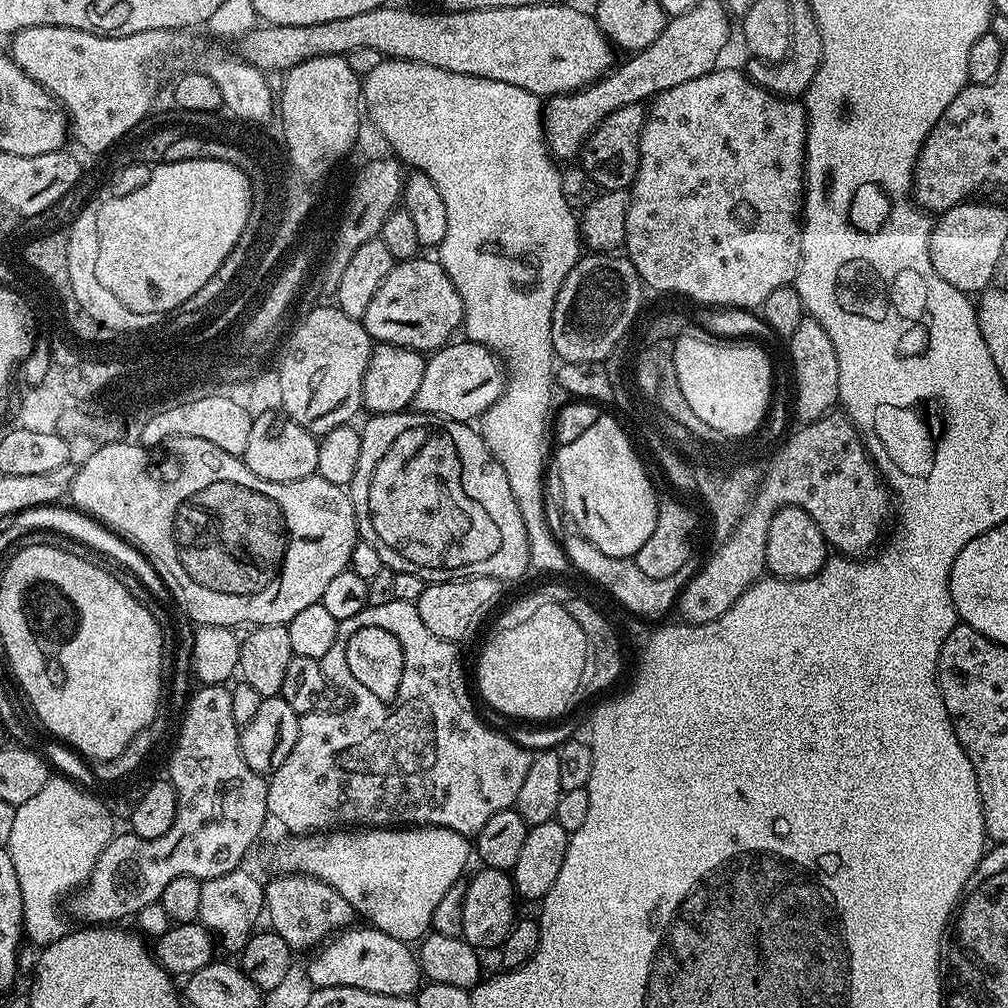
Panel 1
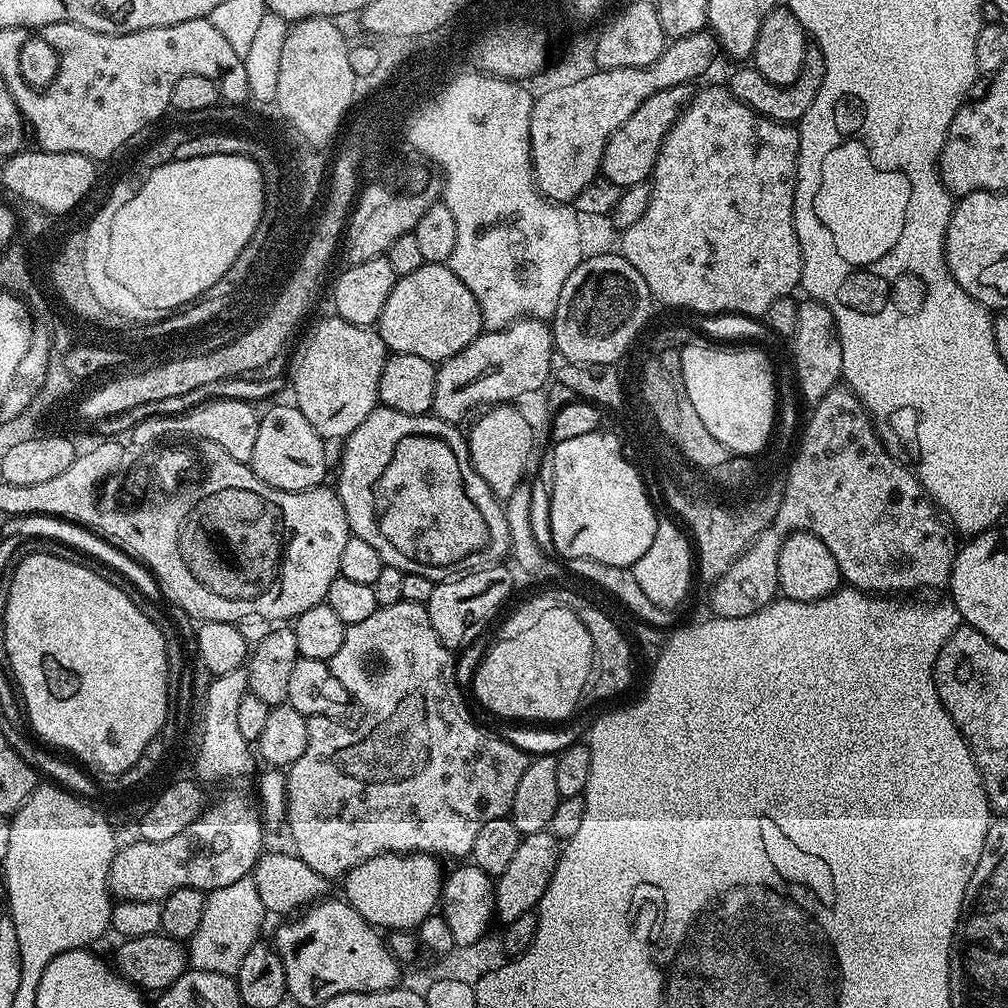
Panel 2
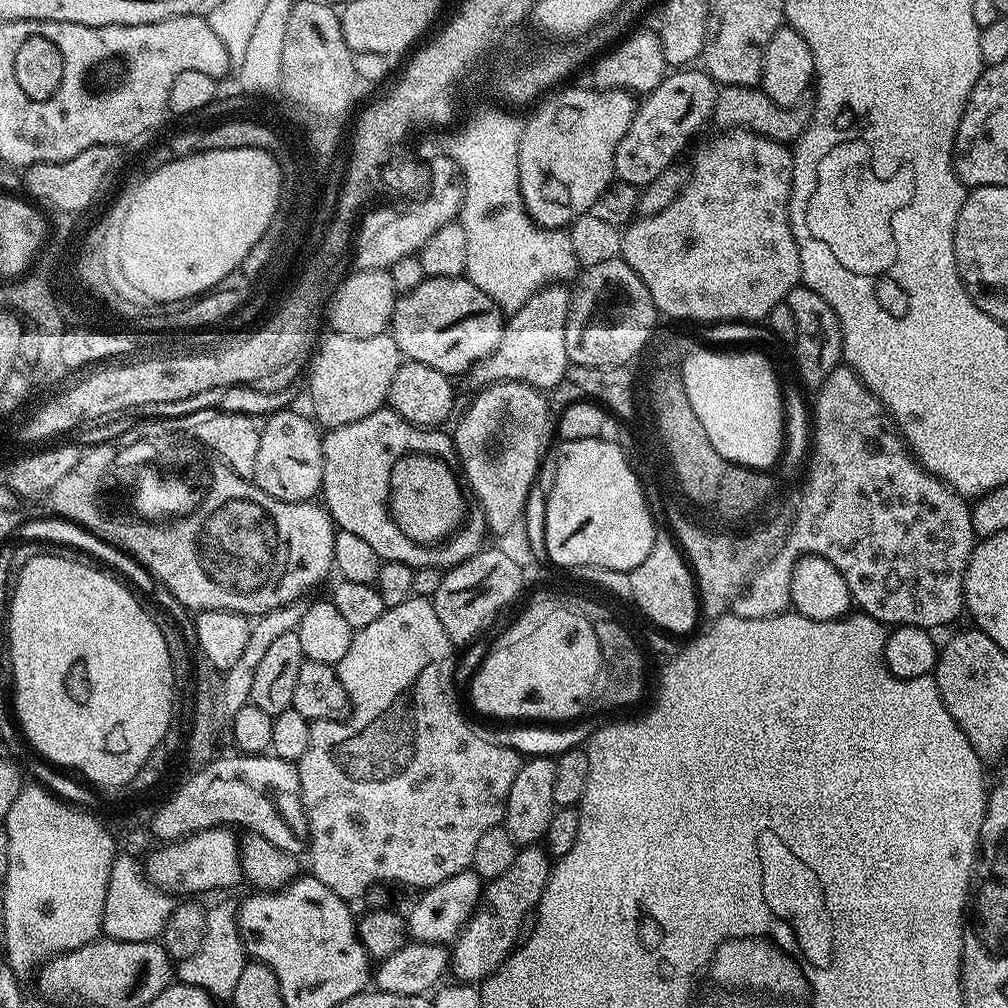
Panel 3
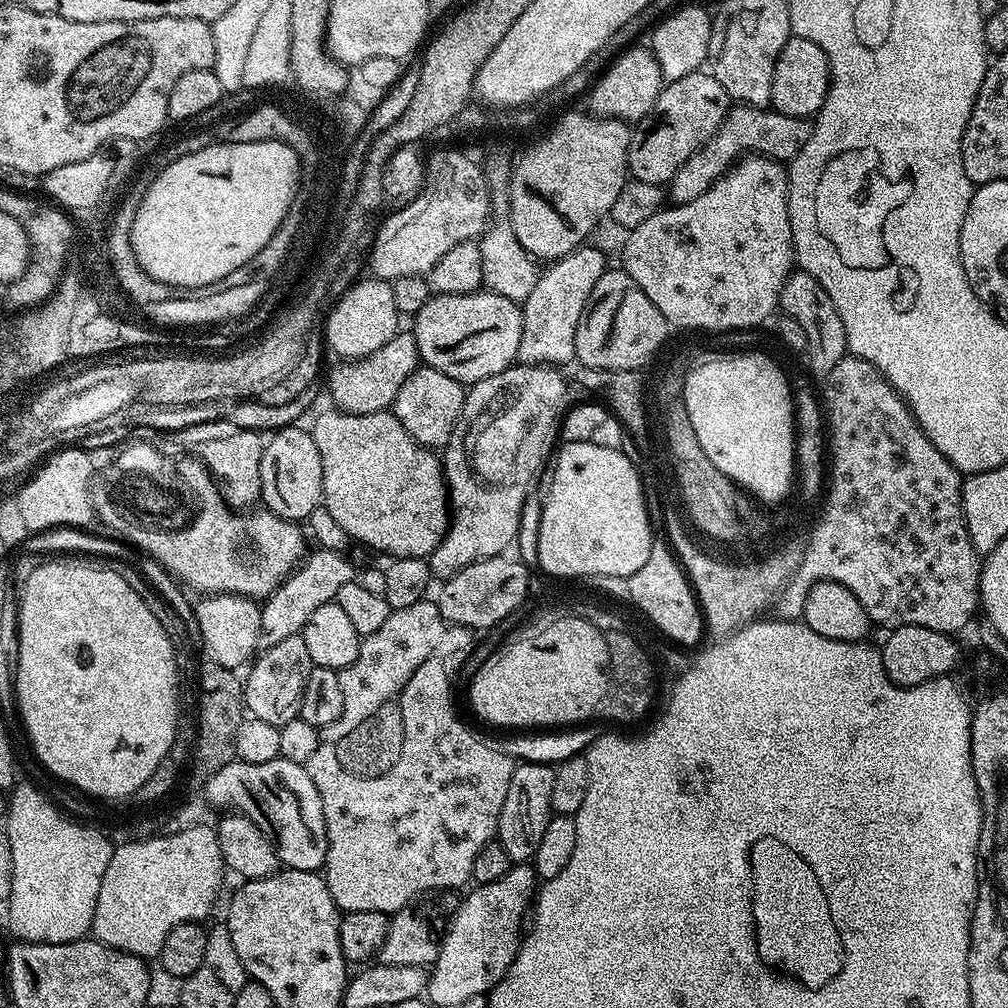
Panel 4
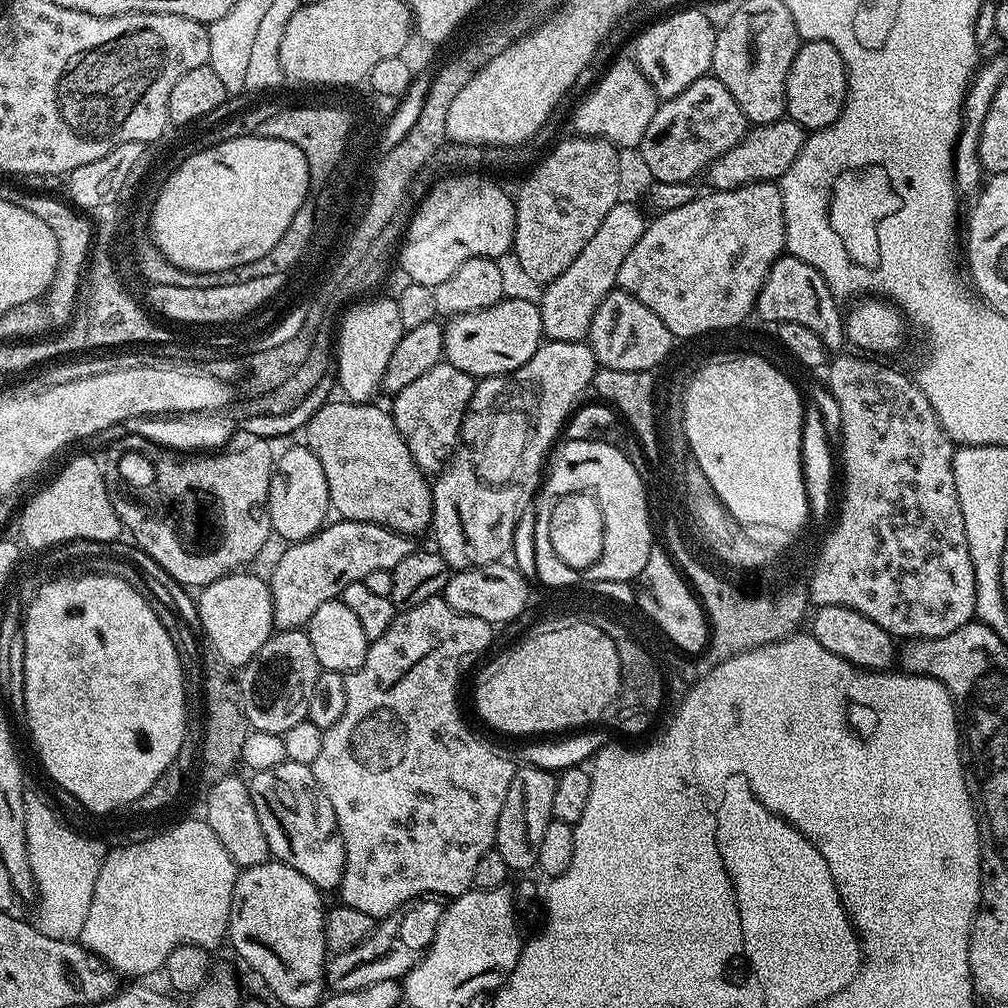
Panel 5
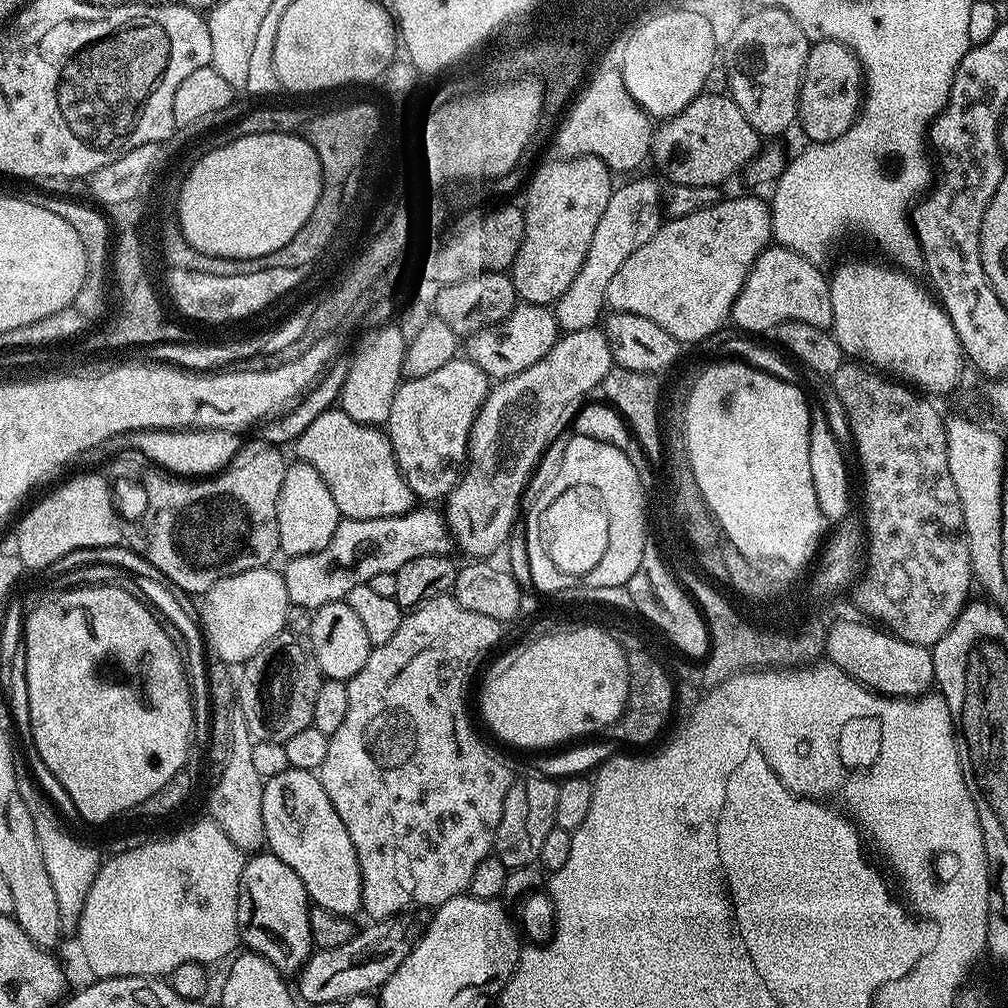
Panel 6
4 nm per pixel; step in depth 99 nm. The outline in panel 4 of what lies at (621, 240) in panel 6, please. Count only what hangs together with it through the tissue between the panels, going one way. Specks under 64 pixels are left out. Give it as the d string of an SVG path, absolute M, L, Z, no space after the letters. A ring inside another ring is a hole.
M581 246L568 256L551 261L541 271L534 290L522 302L522 342L519 359L526 364L551 364L565 366L576 360L574 338L578 322L588 307L588 299L594 290L594 282L606 271L604 256L596 248ZM548 268L548 269L547 269Z

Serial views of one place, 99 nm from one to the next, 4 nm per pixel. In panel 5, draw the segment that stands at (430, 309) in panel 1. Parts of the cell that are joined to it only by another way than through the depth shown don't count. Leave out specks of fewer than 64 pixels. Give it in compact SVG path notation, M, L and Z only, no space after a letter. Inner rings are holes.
M505 298L494 306L486 306L486 310L453 316L443 325L443 329L443 359L474 378L501 376L518 370L518 366L534 358L545 339L542 314L535 299Z

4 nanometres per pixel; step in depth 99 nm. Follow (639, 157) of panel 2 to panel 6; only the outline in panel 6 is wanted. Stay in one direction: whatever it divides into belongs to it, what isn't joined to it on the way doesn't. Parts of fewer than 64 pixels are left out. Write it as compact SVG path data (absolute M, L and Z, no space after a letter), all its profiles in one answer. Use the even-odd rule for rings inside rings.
M710 92L696 96L685 112L663 121L655 129L652 156L668 171L673 185L724 186L736 171L737 175L747 168L762 150L760 133L750 126L750 122L746 122L746 114L738 110L731 95L719 96L716 92Z

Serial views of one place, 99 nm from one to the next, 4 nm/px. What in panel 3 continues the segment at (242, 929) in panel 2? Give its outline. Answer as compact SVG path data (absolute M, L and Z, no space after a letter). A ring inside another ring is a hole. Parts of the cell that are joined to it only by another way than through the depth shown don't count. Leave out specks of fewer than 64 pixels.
M222 902L209 909L201 949L192 959L184 959L177 963L176 978L179 983L198 986L218 1000L231 999L234 987L238 986L239 975L248 963L248 955L242 946L241 934L237 928L237 911L237 907L228 902Z

